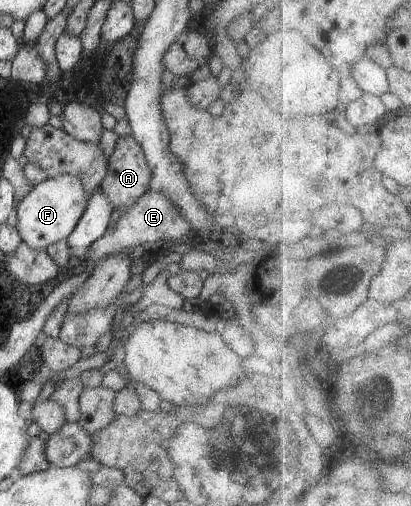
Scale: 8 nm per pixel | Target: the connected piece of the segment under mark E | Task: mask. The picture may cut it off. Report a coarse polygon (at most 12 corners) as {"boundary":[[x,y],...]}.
{"boundary":[[147,190],[115,228],[89,246],[87,268],[111,254],[179,240],[191,224]]}

